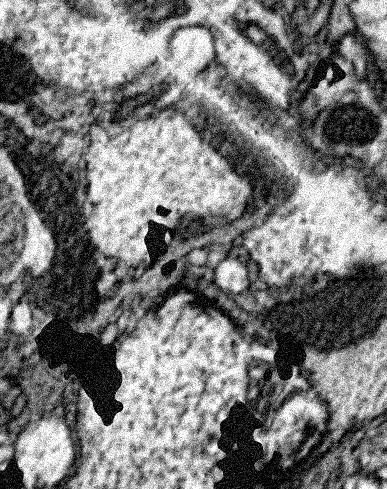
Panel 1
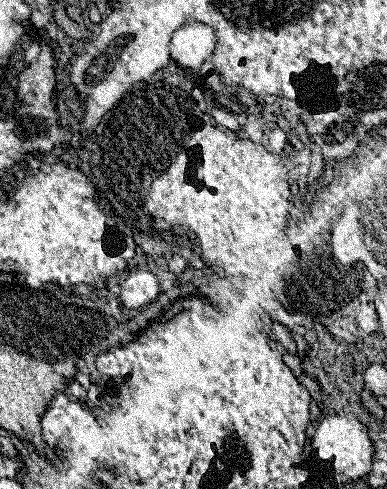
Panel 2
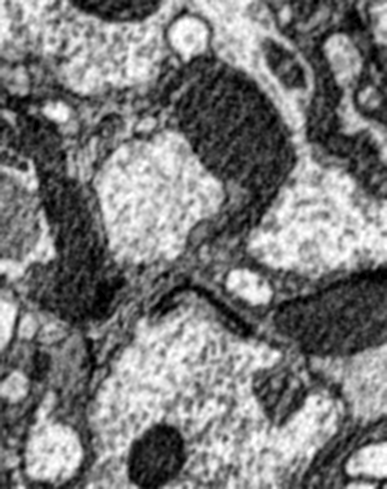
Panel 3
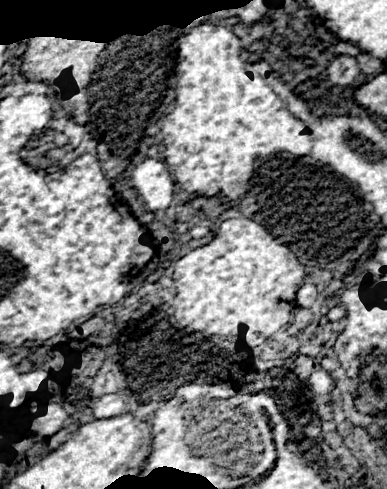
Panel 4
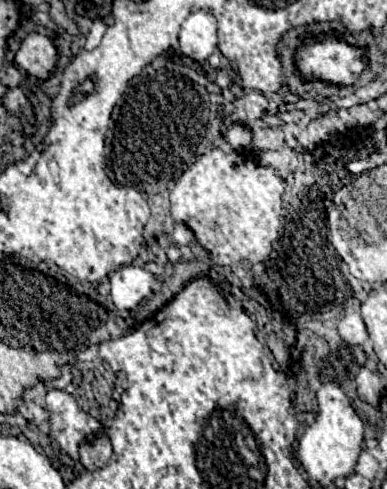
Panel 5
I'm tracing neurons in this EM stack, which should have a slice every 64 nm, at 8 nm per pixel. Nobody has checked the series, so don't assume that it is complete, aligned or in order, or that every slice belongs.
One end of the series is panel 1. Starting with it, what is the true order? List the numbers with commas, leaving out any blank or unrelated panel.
1, 2, 3, 4, 5

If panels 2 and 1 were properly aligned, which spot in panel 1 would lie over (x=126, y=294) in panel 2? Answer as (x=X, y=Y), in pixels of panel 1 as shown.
(x=250, y=284)

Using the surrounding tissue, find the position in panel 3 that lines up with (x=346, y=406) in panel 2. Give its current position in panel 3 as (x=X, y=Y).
(x=46, y=412)

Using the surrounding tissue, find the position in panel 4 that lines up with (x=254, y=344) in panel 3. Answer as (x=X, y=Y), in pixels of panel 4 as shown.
(x=95, y=181)

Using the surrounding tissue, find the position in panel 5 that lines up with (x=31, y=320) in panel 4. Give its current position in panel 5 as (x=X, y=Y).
(x=272, y=405)

